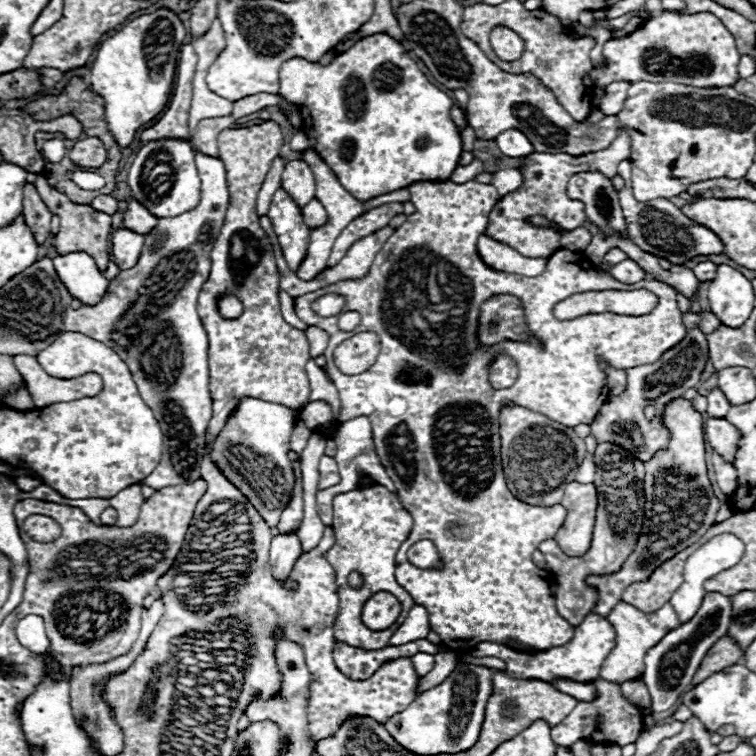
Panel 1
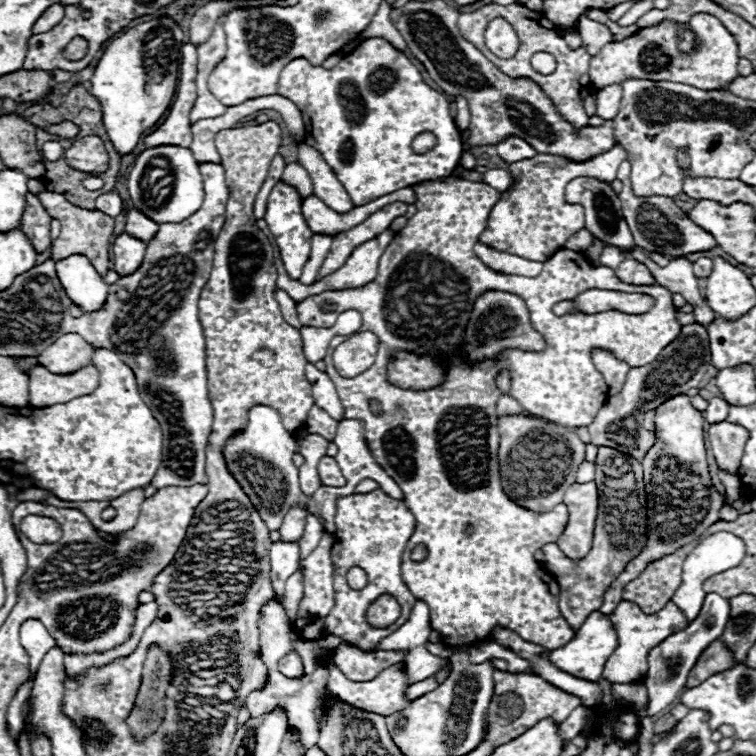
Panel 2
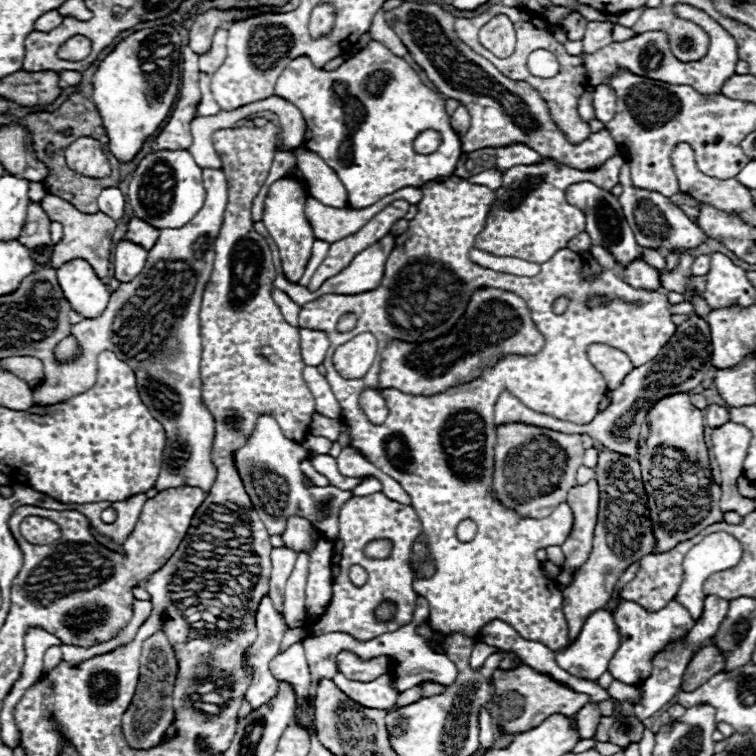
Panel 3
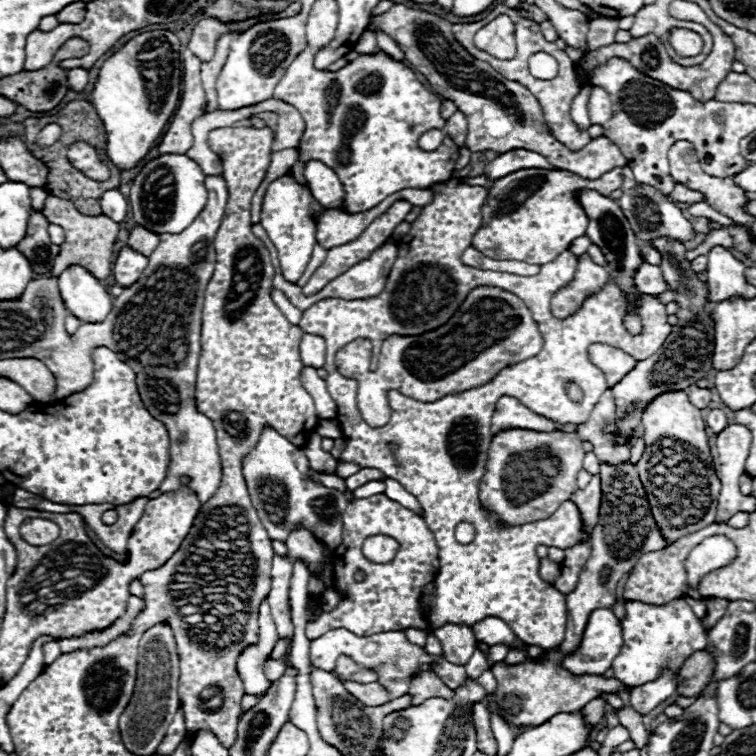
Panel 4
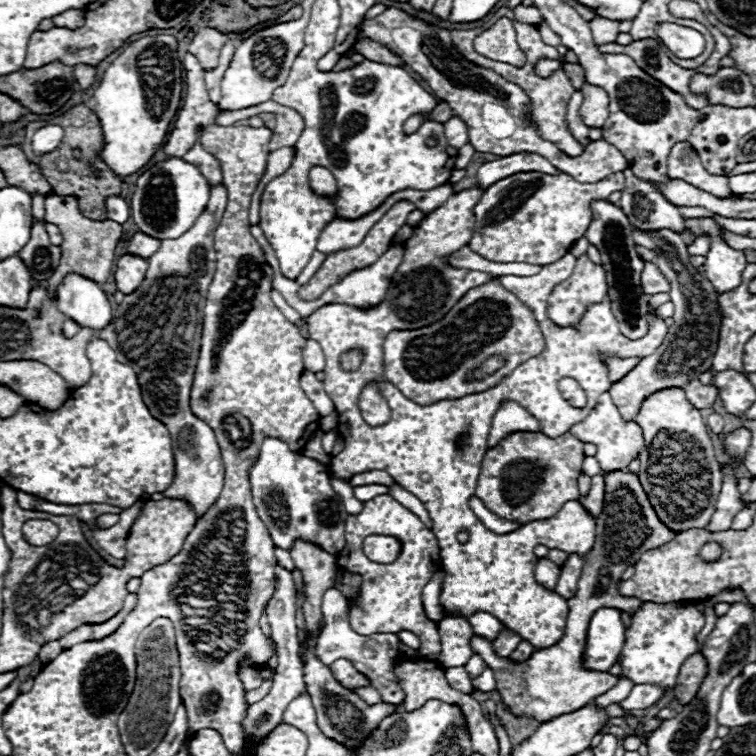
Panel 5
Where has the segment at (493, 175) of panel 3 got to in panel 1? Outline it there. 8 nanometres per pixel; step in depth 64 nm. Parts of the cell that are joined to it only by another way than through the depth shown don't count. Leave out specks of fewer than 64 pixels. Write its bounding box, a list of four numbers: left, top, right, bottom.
[492,168,522,196]

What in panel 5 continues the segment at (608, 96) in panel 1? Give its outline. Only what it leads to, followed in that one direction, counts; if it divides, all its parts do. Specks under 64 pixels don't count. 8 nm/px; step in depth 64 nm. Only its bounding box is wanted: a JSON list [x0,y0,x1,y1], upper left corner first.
[580,82,610,128]

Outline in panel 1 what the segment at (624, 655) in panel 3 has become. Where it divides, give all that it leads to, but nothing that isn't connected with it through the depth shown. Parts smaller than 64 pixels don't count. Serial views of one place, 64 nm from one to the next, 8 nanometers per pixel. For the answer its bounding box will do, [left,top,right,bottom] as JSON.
[600,602,682,680]

